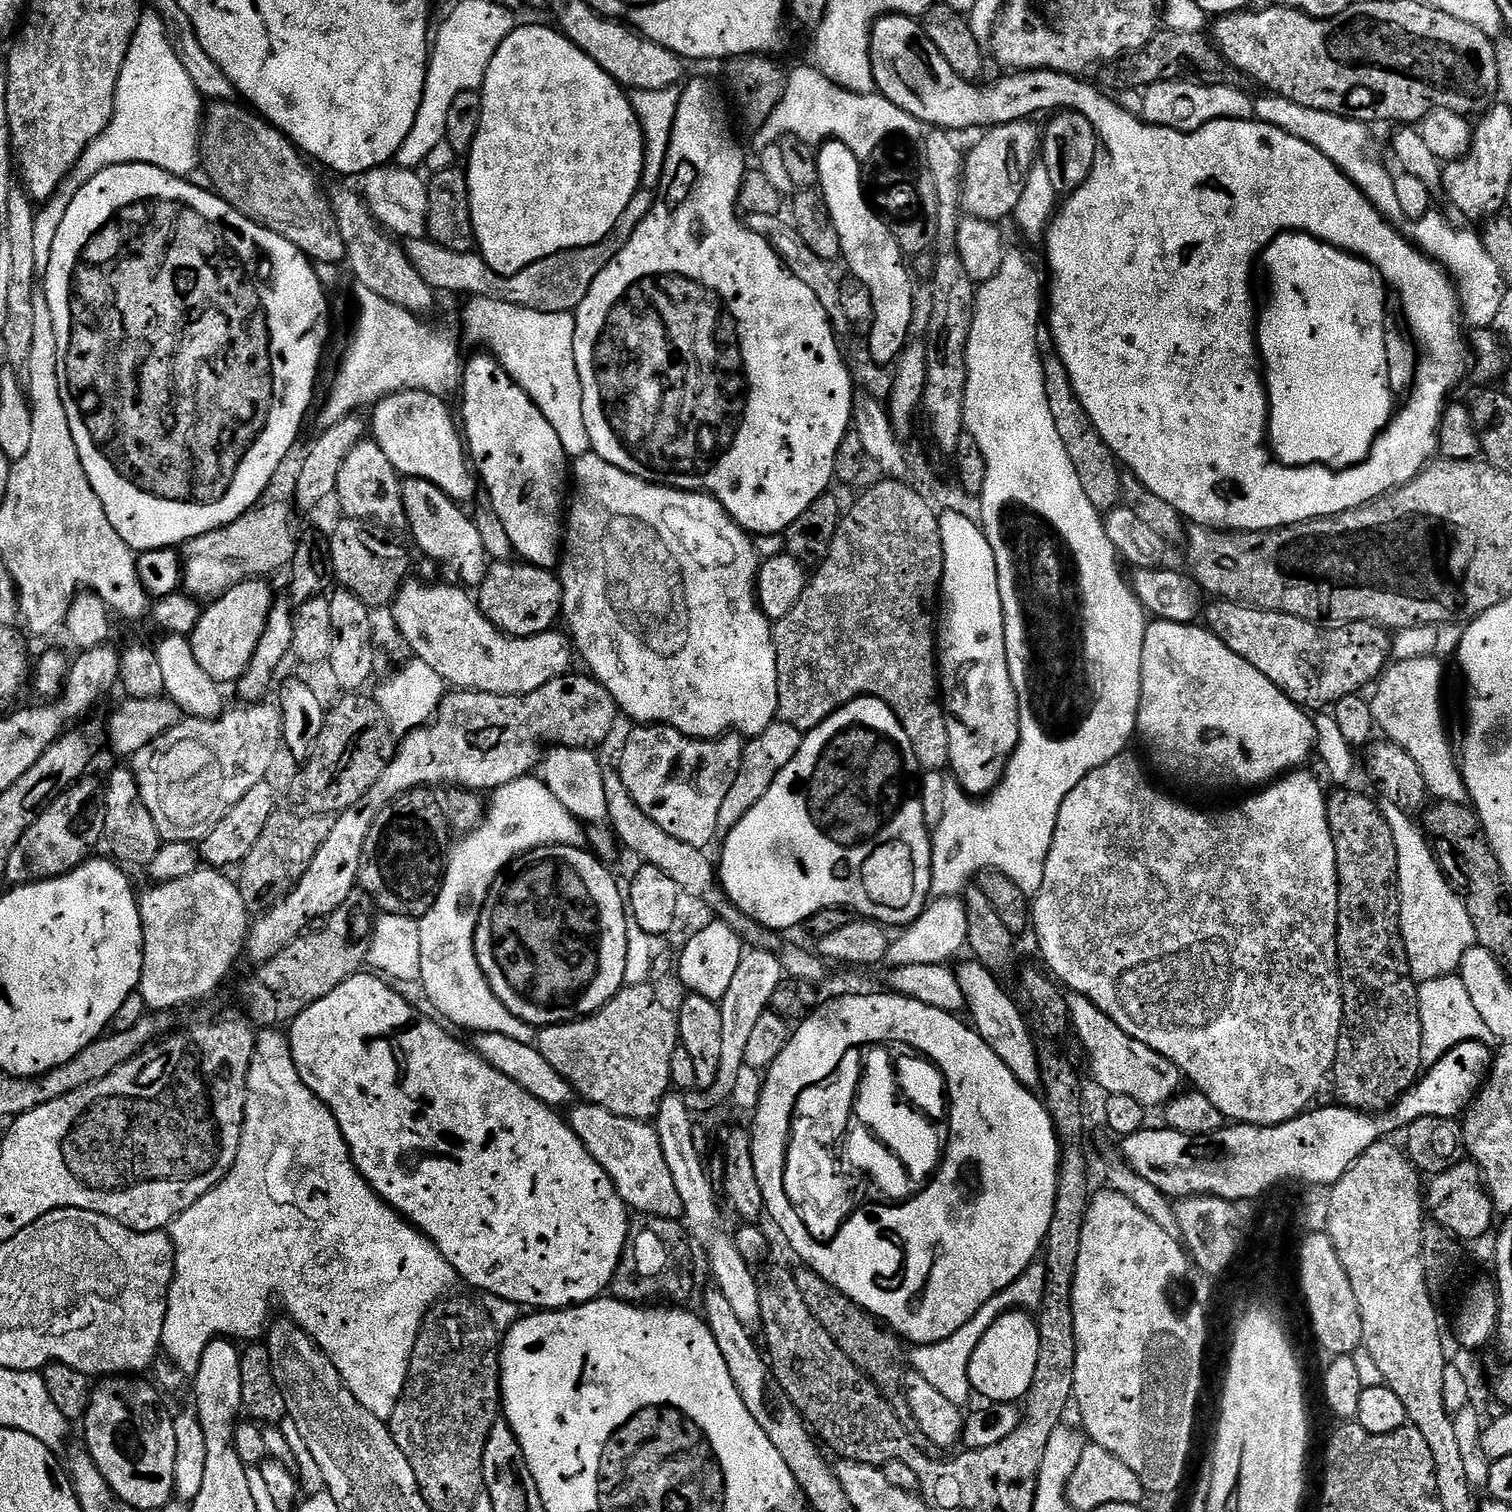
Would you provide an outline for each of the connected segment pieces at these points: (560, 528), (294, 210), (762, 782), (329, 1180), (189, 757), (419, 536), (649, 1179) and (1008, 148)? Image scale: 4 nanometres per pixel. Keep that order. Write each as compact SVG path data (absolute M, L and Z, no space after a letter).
M490 354L467 357L462 368L464 405L458 408L466 451L474 465L479 483L488 487L492 508L504 523L504 532L521 561L535 568L555 569L562 560L562 537L566 528L566 493L570 488L570 458L554 434L554 426L546 422L542 410L510 378L510 374Z
M212 102L207 105L206 119L202 124L202 168L212 179L211 187L232 208L246 218L271 232L294 242L315 263L343 263L346 258L346 243L331 210L327 195L318 188L312 172L307 168L305 157L287 136L272 127L267 120L243 112L238 104Z
M777 722L745 743L738 778L734 780L734 786L726 794L726 799L722 802L722 811L718 814L718 833L726 834L731 828L738 826L738 822L742 822L742 818L746 818L746 814L750 814L750 810L754 810L754 806L762 802L766 790L774 786L774 778L778 778L778 774L782 774L782 770L790 766L803 741L804 736L794 726Z
M264 1030L255 1037L252 1050L252 1064L248 1067L246 1079L246 1091L248 1101L243 1109L244 1125L242 1126L242 1142L238 1146L238 1158L226 1174L226 1178L214 1190L210 1190L190 1210L186 1210L172 1221L170 1235L172 1244L176 1247L176 1277L172 1279L170 1294L168 1295L168 1306L166 1323L163 1327L163 1342L161 1347L169 1361L175 1365L185 1377L192 1378L201 1366L202 1355L205 1354L206 1346L210 1346L212 1340L231 1338L233 1341L256 1342L265 1335L269 1327L268 1315L272 1312L272 1299L277 1296L284 1303L287 1315L294 1321L303 1332L334 1362L338 1374L346 1382L346 1386L374 1414L374 1418L387 1422L392 1416L394 1406L402 1398L402 1390L406 1386L410 1358L414 1352L416 1339L420 1328L424 1324L424 1318L428 1311L439 1304L449 1294L457 1291L458 1277L454 1266L442 1258L438 1246L429 1236L416 1229L408 1223L400 1213L395 1212L385 1200L381 1200L379 1194L369 1186L356 1168L355 1162L348 1149L346 1138L334 1118L334 1114L323 1102L302 1082L302 1074L298 1074L298 1066L294 1066L292 1057L292 1045L287 1035L283 1036L280 1030Z
M271 702L249 703L247 706L239 706L233 710L225 711L223 716L217 716L215 720L198 720L195 718L181 719L178 726L174 726L166 734L162 734L162 738L158 738L150 746L146 746L146 750L138 750L136 756L131 757L130 767L136 776L138 790L140 791L141 800L144 806L148 808L150 817L153 818L155 826L158 828L158 834L164 842L170 843L190 843L195 845L197 842L208 839L208 836L218 826L220 822L230 813L230 810L237 805L239 801L254 786L269 779L268 771L272 768L272 763L276 760L280 748L282 752L282 741L284 738L284 718L279 707L276 708Z
M405 479L402 483L402 506L408 519L407 531L412 531L416 544L432 560L456 571L455 579L464 586L479 586L490 567L488 548L480 528L463 512L457 501L438 490L434 482Z
M580 1104L570 1110L573 1111L568 1114L569 1124L588 1153L606 1170L616 1192L629 1209L639 1215L680 1220L684 1214L682 1198L678 1196L678 1186L674 1186L674 1177L666 1164L666 1154L662 1152L662 1142L655 1125L649 1121L618 1116L596 1104Z
M1026 120L995 125L981 135L984 137L972 149L967 149L963 157L961 207L969 217L998 224L1015 213L1022 191L1026 190L1026 178L1042 148L1041 129L1034 125Z

